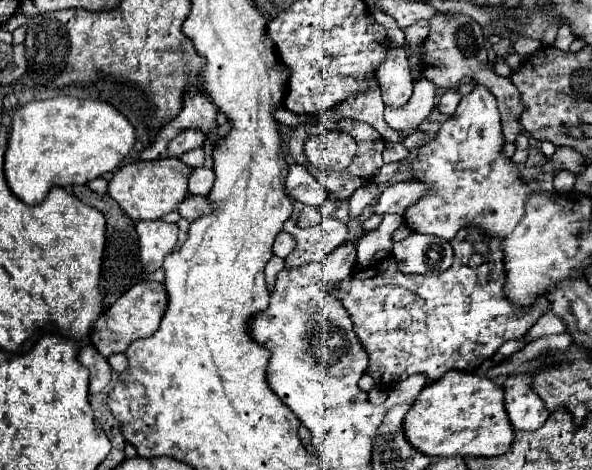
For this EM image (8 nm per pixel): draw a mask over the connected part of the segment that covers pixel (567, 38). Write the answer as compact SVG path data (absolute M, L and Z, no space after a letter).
M562 24L560 30L558 30L558 36L556 36L556 40L554 40L554 48L558 48L558 50L568 50L572 42L574 42L574 34L572 34L570 26L568 26L568 24Z

